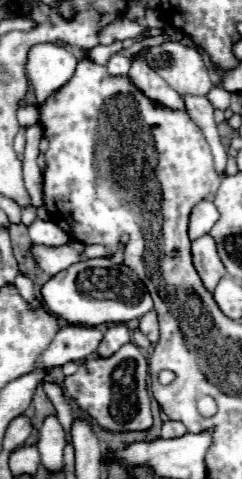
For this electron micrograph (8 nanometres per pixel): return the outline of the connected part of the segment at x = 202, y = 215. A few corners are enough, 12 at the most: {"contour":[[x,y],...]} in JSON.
{"contour":[[210,200],[196,204],[188,218],[190,240],[208,234],[220,214]]}

